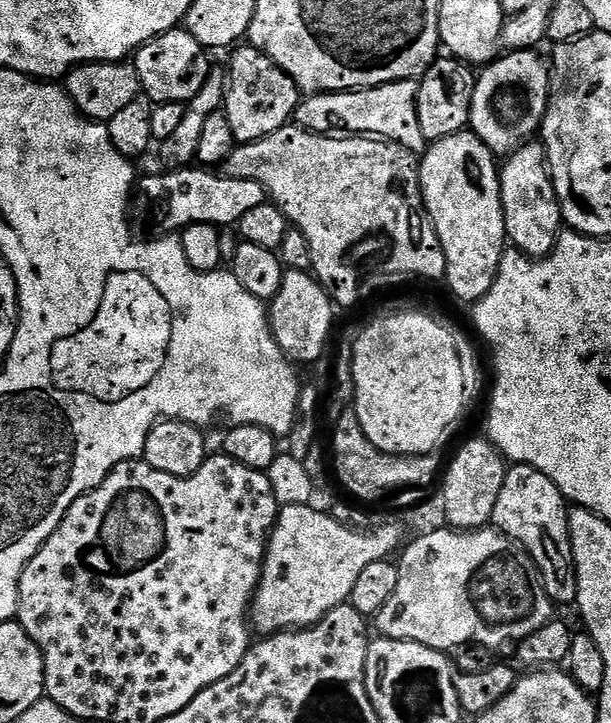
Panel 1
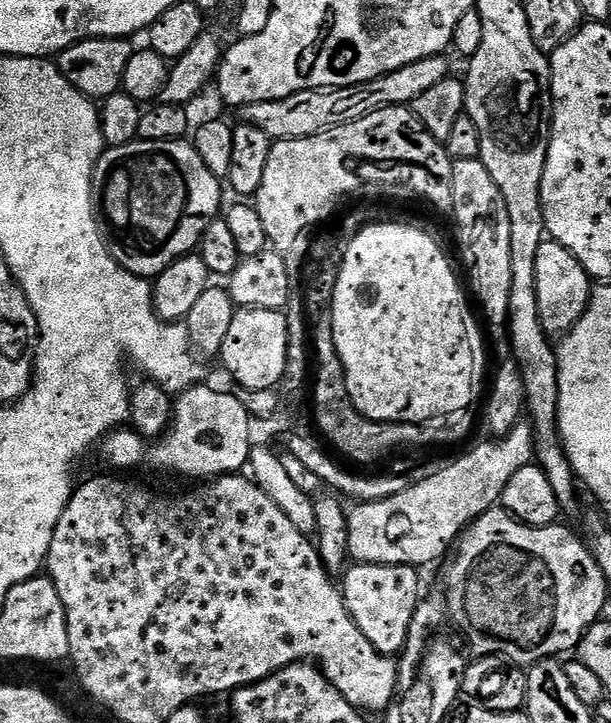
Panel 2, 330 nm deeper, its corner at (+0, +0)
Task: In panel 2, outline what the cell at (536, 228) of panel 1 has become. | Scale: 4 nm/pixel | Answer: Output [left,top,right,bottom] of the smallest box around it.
[534,238,594,338]

